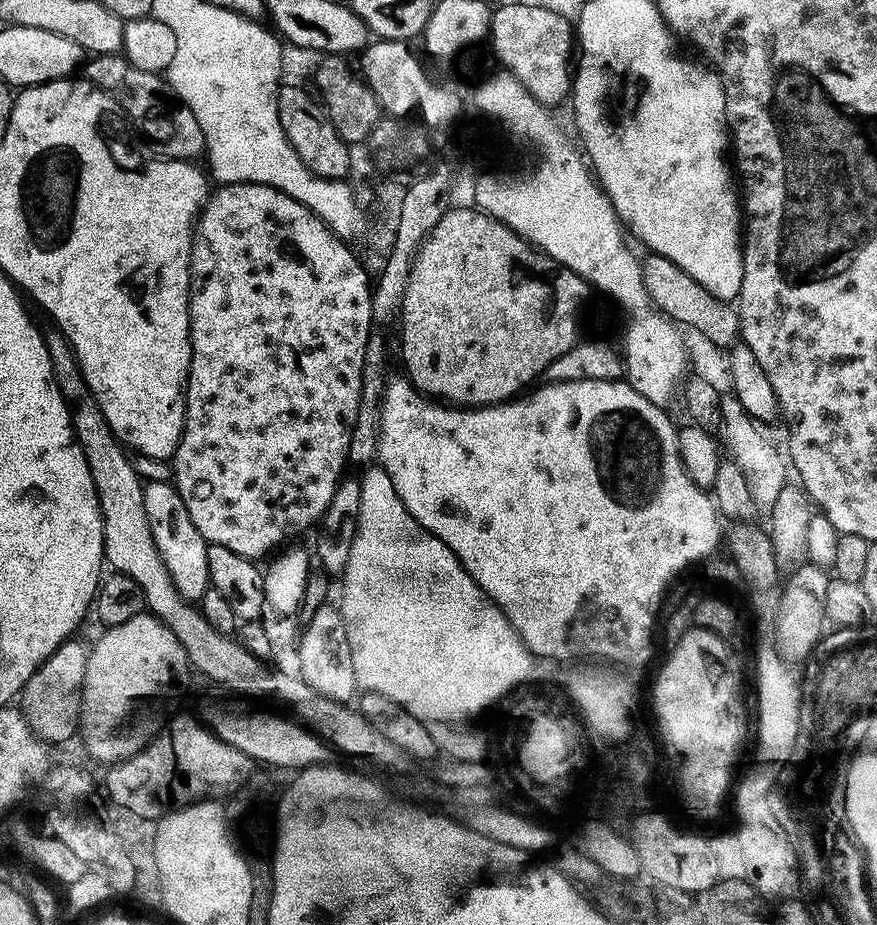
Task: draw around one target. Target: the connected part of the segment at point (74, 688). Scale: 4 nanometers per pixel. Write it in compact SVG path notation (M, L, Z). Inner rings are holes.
M80 638L65 640L61 648L50 654L46 662L42 662L40 669L28 679L26 686L20 691L18 707L24 715L24 721L33 734L49 746L55 746L77 735L89 651L89 645L84 645Z

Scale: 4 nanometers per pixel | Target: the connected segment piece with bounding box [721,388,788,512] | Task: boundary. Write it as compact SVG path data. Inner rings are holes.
M728 388L721 395L721 421L724 426L725 445L730 448L729 457L736 465L742 468L746 476L747 486L750 488L751 498L754 500L759 511L768 512L776 498L781 494L782 486L787 484L788 464L783 453L776 448L775 444L768 440L759 429L759 423L746 412L746 408L738 399L734 389ZM727 390L727 391L726 391Z

